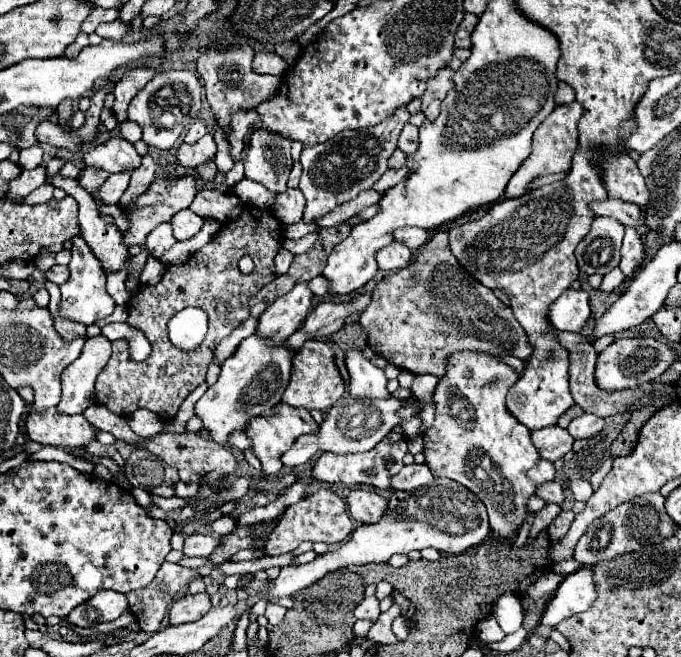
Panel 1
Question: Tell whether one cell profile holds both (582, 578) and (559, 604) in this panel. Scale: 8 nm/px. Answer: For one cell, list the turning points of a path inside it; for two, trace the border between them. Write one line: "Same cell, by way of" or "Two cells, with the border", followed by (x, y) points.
Same cell, by way of (571, 591)

